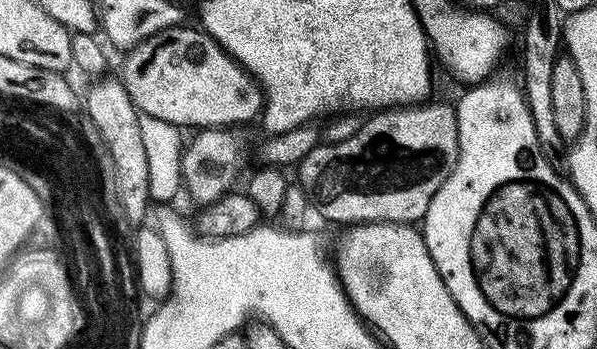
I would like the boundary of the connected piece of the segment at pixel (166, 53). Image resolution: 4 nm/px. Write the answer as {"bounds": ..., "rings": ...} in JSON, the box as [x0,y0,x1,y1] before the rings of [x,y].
{"bounds":[122,24,262,130],"rings":[[[179,24],[146,38],[123,57],[122,81],[139,112],[181,130],[237,126],[261,115],[262,88],[209,33]]]}

